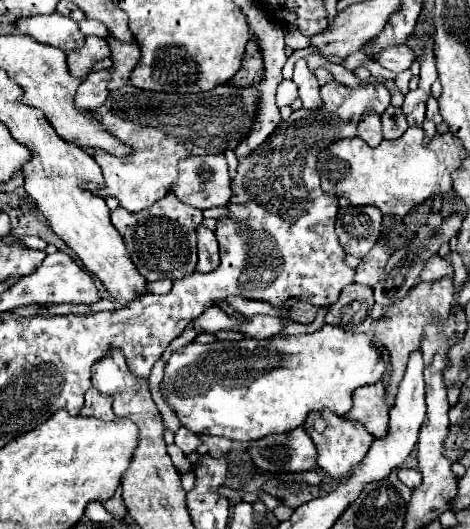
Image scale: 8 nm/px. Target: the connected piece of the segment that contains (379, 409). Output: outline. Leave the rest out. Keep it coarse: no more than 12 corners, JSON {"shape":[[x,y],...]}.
{"shape":[[384,384],[354,390],[344,416],[358,420],[374,438],[388,434]]}

